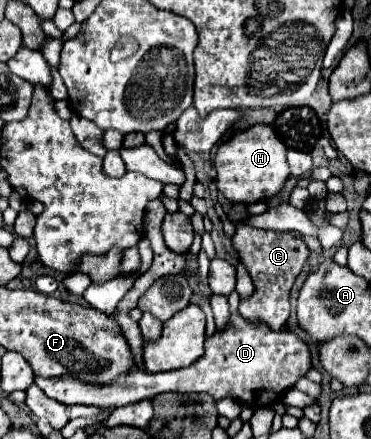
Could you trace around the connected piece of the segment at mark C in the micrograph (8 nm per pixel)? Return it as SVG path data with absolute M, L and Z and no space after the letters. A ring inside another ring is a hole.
M245 222L237 224L233 248L237 250L239 260L243 262L255 284L253 296L239 304L239 314L247 322L263 322L271 330L281 330L289 318L289 290L303 270L305 262L309 260L309 248L305 246L303 238L297 238L295 234L259 230Z

